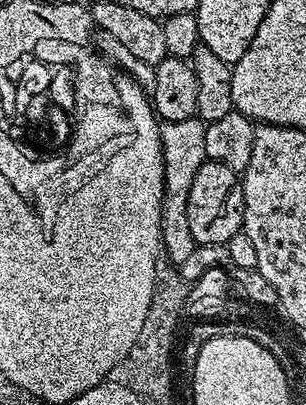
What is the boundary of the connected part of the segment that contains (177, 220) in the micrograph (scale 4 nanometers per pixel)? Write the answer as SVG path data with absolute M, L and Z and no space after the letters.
M195 118L184 122L165 122L159 127L164 162L164 194L162 195L162 234L167 256L175 266L180 266L192 255L194 239L188 227L188 190L192 190L192 178L206 158L204 134L206 124Z

